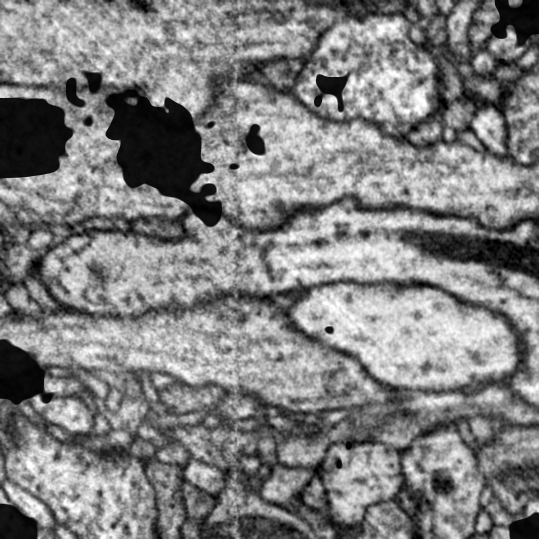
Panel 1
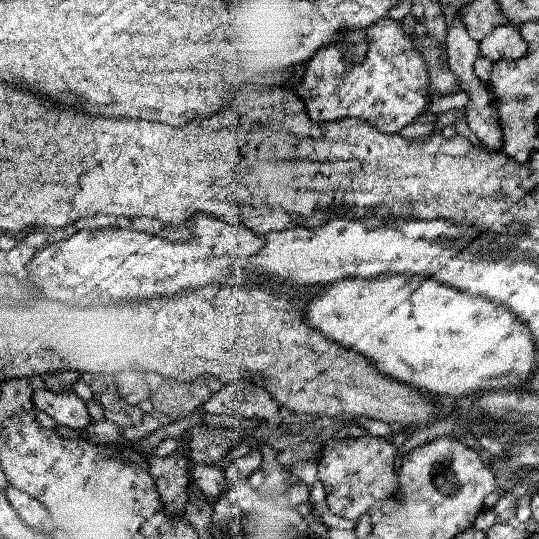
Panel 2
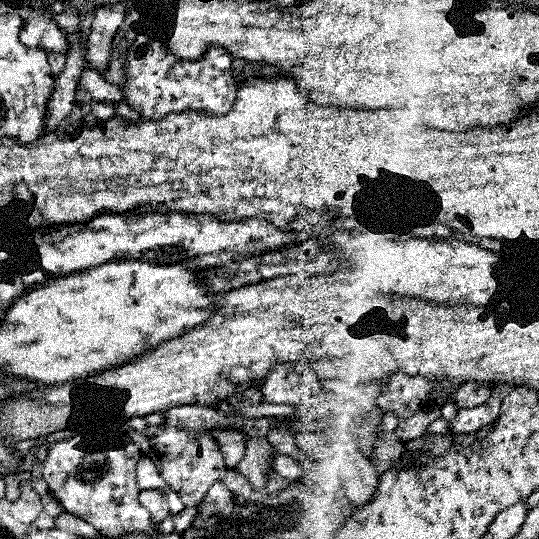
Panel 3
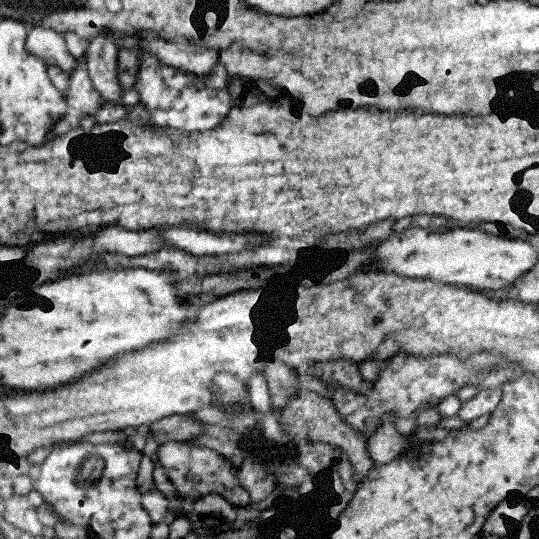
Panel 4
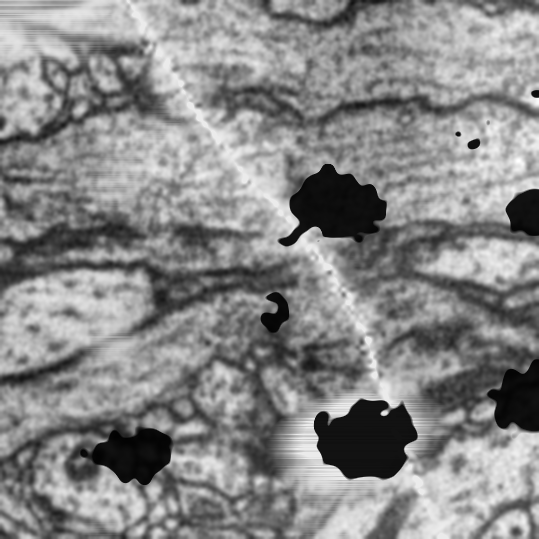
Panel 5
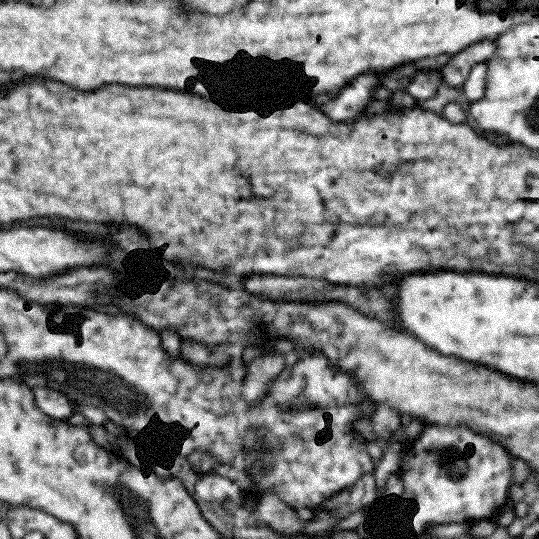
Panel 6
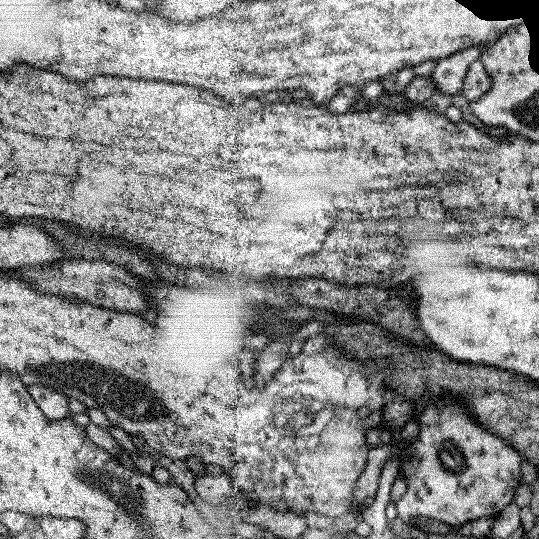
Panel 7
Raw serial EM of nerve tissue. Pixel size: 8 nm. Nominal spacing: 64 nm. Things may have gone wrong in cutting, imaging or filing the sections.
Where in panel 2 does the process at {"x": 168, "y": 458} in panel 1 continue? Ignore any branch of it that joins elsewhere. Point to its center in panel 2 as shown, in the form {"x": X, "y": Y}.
{"x": 169, "y": 446}

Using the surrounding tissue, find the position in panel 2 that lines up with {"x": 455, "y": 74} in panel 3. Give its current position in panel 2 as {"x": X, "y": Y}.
{"x": 81, "y": 64}

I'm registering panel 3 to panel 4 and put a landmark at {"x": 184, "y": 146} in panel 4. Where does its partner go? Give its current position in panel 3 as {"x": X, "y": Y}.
{"x": 185, "y": 136}

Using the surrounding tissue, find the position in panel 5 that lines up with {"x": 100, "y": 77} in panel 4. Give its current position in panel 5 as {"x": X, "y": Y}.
{"x": 96, "y": 71}

